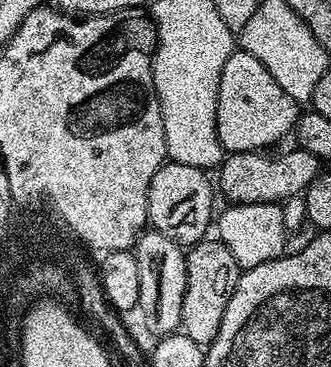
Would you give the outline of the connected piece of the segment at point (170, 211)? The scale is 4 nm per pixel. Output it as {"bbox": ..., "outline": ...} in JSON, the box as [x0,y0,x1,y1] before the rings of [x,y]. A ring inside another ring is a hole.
{"bbox":[148,162,214,246],"outline":[[[166,162],[159,168],[154,174],[154,178],[150,182],[150,190],[148,191],[148,224],[157,232],[161,232],[166,238],[170,238],[175,244],[181,246],[191,246],[193,244],[199,244],[201,240],[205,239],[209,235],[208,227],[213,227],[214,224],[214,212],[212,216],[212,188],[214,192],[214,184],[208,181],[209,173],[203,168],[195,168],[194,166],[186,166],[185,164],[174,164]]]}

